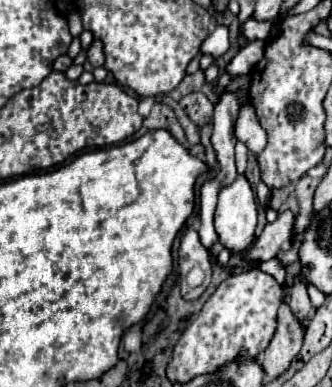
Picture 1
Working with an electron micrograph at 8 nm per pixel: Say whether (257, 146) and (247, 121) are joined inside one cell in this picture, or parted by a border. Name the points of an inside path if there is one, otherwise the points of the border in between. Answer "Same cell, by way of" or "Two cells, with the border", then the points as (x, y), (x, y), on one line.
Same cell, by way of (259, 134)

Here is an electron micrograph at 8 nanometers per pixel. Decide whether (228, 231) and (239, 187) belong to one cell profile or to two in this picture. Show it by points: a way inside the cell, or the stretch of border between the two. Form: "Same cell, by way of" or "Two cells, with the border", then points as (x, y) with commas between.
Same cell, by way of (236, 209)

